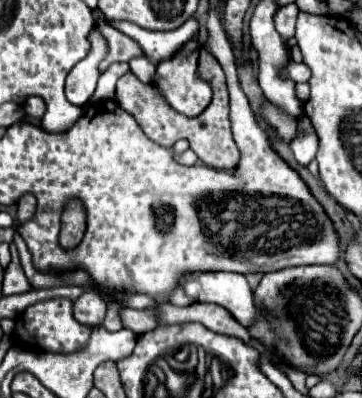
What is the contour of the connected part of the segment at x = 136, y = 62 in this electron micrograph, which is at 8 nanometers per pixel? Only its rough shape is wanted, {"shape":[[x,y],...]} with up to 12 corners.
{"shape":[[144,56],[130,62],[130,72],[142,82],[152,82],[156,66]]}

